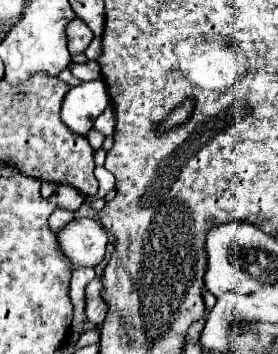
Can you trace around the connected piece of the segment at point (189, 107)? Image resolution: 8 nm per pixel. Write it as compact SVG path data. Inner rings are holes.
M184 101L176 110L173 110L172 114L168 116L164 122L161 122L158 125L158 131L163 132L168 128L172 128L182 122L185 122L190 117L194 107L194 103L192 101Z

